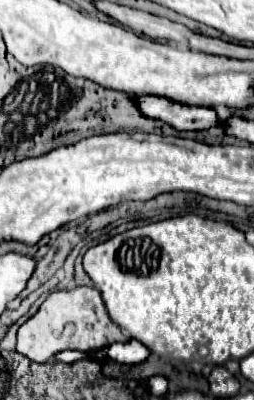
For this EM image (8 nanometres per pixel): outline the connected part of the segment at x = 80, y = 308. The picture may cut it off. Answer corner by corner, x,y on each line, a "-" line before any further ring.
75,287
65,291
53,291
39,307
39,311
27,319
17,331
17,351
33,359
35,363
51,361
59,351
95,351
111,343
129,341
123,331
109,319
101,295
93,287

